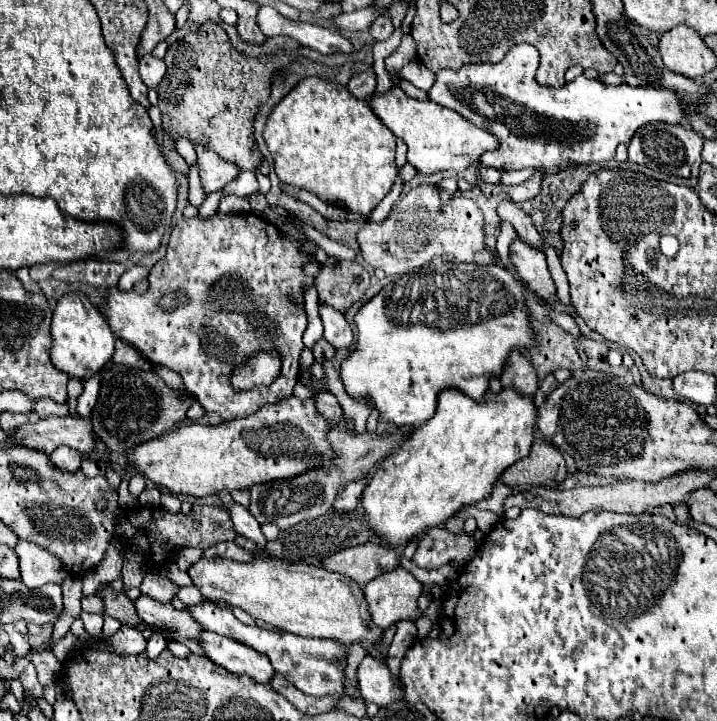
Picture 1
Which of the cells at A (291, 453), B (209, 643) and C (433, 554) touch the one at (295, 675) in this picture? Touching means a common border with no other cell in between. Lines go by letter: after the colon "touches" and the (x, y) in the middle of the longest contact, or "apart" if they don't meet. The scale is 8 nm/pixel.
A: apart
B: touches (245, 645)
C: apart

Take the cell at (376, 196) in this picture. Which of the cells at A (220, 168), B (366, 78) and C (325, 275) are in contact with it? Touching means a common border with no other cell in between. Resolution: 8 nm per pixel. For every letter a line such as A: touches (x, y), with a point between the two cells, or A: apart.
A: apart
B: touches (354, 95)
C: apart

